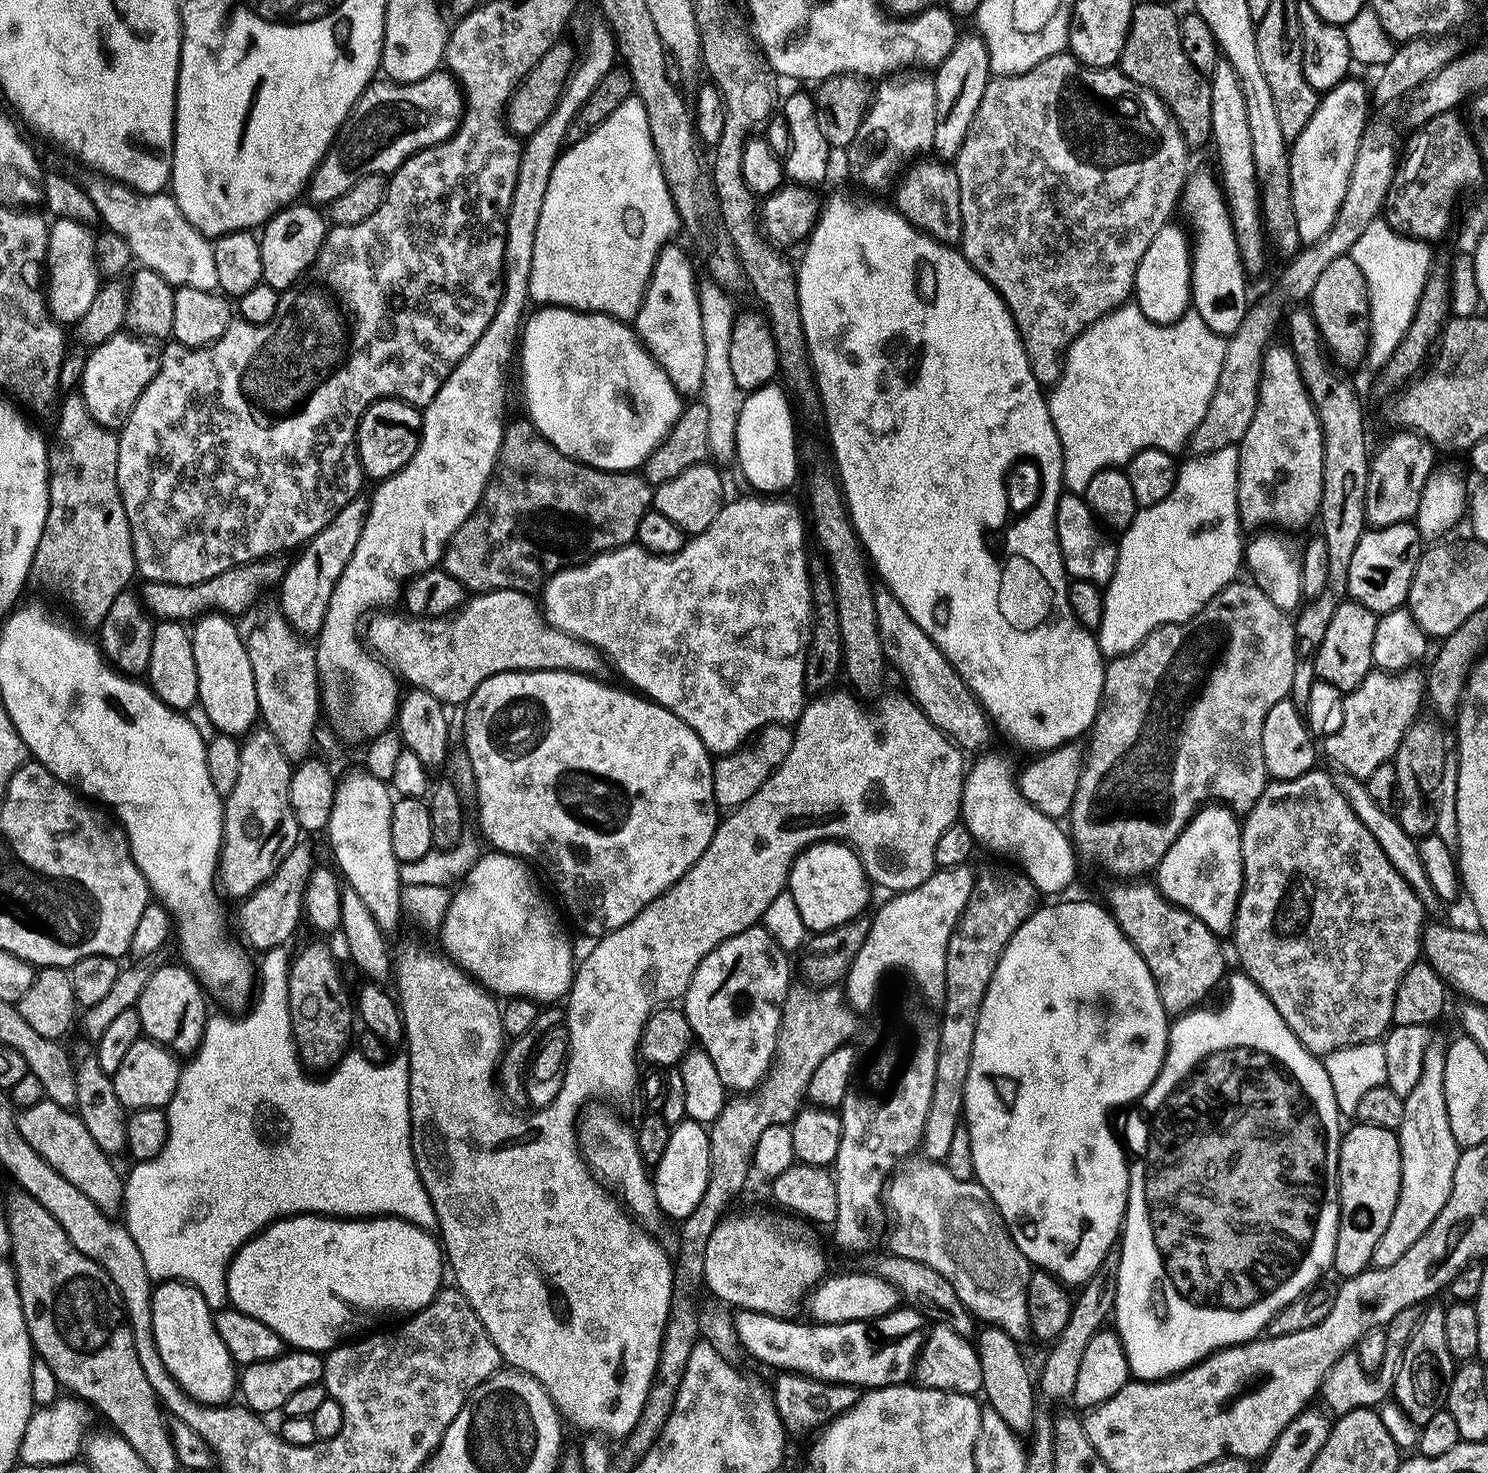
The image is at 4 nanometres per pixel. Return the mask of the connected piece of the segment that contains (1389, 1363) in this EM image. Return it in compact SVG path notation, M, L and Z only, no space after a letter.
M1419 1307L1407 1308L1401 1310L1399 1314L1394 1314L1392 1321L1386 1325L1386 1358L1382 1358L1382 1366L1375 1369L1374 1374L1369 1369L1363 1368L1351 1355L1346 1354L1338 1362L1334 1362L1334 1366L1326 1374L1324 1385L1320 1387L1319 1395L1324 1396L1323 1407L1329 1413L1335 1414L1337 1417L1345 1416L1350 1410L1358 1410L1359 1408L1376 1408L1385 1403L1389 1399L1390 1393L1396 1387L1396 1375L1400 1369L1400 1363L1404 1357L1404 1351L1408 1345L1408 1339L1414 1334L1414 1330L1420 1325L1420 1317L1422 1315Z

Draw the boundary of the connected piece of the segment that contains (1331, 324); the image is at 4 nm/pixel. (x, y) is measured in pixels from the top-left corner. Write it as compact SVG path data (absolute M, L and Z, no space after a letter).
M1351 255L1335 258L1318 277L1310 297L1310 311L1316 320L1323 347L1337 364L1356 364L1365 359L1368 351L1368 287L1362 270Z

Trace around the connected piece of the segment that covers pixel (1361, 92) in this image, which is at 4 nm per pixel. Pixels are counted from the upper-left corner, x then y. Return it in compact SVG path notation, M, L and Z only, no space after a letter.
M1349 78L1338 86L1320 96L1320 104L1314 110L1310 122L1306 122L1306 130L1291 141L1288 161L1290 162L1290 182L1294 198L1294 218L1298 218L1298 234L1301 245L1314 243L1324 238L1338 215L1339 207L1346 196L1347 183L1350 182L1351 170L1354 169L1355 152L1363 130L1370 121L1370 92L1360 80Z

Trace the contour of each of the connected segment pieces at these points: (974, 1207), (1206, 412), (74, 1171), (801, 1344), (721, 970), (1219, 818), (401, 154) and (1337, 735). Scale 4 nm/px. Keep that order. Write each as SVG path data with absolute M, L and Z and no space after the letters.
M923 1162L916 1169L897 1167L886 1185L886 1212L892 1215L892 1233L888 1236L887 1251L894 1256L914 1258L930 1270L938 1270L958 1294L977 1321L999 1326L1017 1342L1029 1335L1028 1289L1033 1283L1034 1266L1018 1250L1014 1238L996 1209L990 1194L975 1179L959 1180L940 1162Z
M1275 287L1249 307L1236 333L1230 335L1225 341L1226 353L1210 406L1203 409L1202 422L1189 436L1189 449L1192 448L1191 451L1197 455L1205 455L1216 449L1237 445L1250 426L1250 419L1257 409L1263 357L1270 342L1268 338L1279 320L1281 323L1284 316L1282 308L1287 307L1288 304L1283 289Z
M43 1099L29 1108L19 1109L16 1121L18 1130L22 1130L22 1138L58 1170L66 1182L78 1186L90 1202L94 1202L102 1211L112 1214L124 1202L124 1180L116 1173L116 1168L111 1164L109 1153L100 1146L100 1141L90 1138L90 1130L81 1122L75 1111L63 1108L53 1100Z
M898 1306L885 1316L879 1316L877 1320L855 1320L845 1324L815 1322L799 1324L798 1321L792 1320L793 1318L771 1316L765 1312L751 1312L745 1308L739 1309L735 1315L731 1317L731 1321L739 1347L744 1347L754 1359L769 1364L770 1367L776 1368L775 1370L800 1373L832 1384L851 1384L860 1390L889 1388L895 1384L909 1383L926 1337L924 1316L920 1310L912 1306Z
M763 926L747 928L742 934L731 936L726 942L722 942L710 954L706 954L706 958L698 966L698 970L694 970L692 981L688 983L688 989L685 990L682 997L682 1011L684 1017L690 1022L693 1037L700 1040L699 1047L714 1062L714 1066L718 1070L718 1074L722 1078L722 1082L729 1089L740 1088L736 1090L752 1090L756 1085L768 1075L769 1068L772 1067L772 1057L776 1054L776 1035L780 1029L780 1014L785 996L788 995L790 981L788 981L788 960L783 948L778 946L778 942L774 942L774 938L764 929Z
M1212 802L1197 808L1154 870L1154 883L1161 894L1206 922L1208 929L1217 934L1231 933L1244 885L1240 825L1237 813L1227 806Z
M447 70L431 72L426 78L409 84L396 84L387 78L377 79L356 99L355 106L336 133L336 139L328 147L328 153L320 159L320 165L312 171L312 179L308 181L306 189L307 199L316 206L330 206L342 194L346 194L346 190L350 190L354 182L367 176L384 176L395 172L415 152L433 148L435 144L449 140L460 127L460 119L463 116L464 93L456 83L455 76Z
M1372 670L1359 681L1360 684L1352 693L1344 696L1344 713L1342 714L1342 730L1323 737L1322 752L1329 756L1341 769L1341 773L1355 776L1356 779L1367 781L1380 768L1383 760L1391 761L1396 755L1405 732L1412 727L1417 719L1416 711L1420 708L1420 700L1426 696L1426 680L1413 670Z

